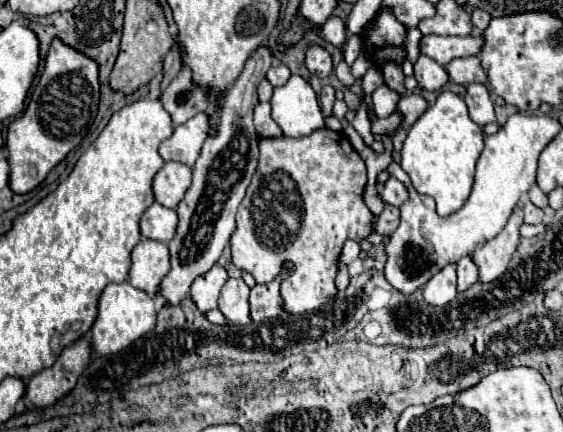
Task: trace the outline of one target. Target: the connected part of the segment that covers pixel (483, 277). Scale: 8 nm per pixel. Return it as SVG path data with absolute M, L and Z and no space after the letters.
M513 213L503 231L487 241L473 255L473 263L479 269L479 283L491 283L503 277L509 269L509 261L519 245L519 227L523 225L523 217Z

